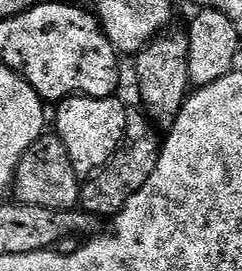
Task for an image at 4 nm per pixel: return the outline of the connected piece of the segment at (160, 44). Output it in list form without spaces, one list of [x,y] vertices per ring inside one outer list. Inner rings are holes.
[[[172,29],[160,35],[136,55],[135,74],[139,96],[144,111],[151,120],[163,130],[172,128],[175,118],[188,99],[191,85],[189,83],[190,40],[186,31]]]

